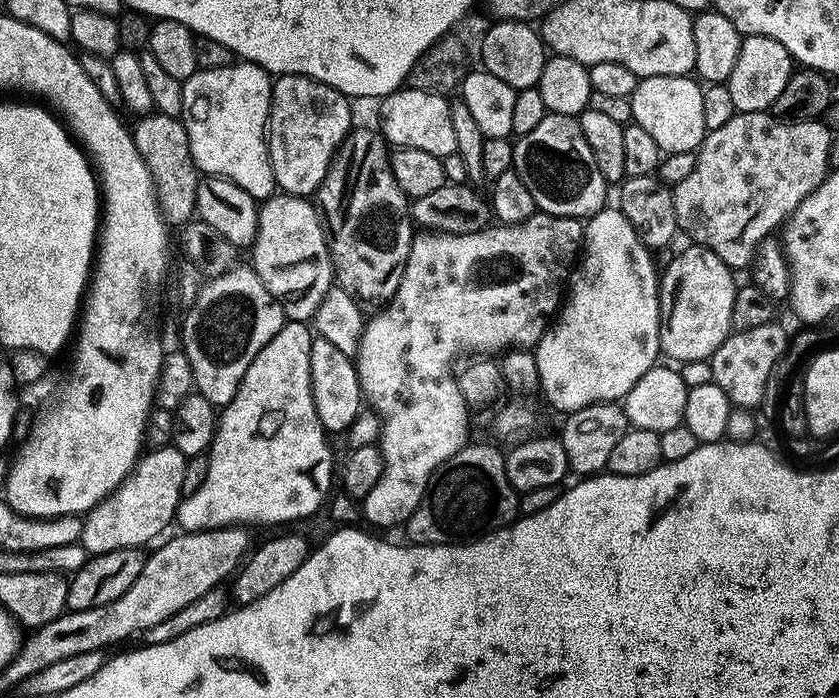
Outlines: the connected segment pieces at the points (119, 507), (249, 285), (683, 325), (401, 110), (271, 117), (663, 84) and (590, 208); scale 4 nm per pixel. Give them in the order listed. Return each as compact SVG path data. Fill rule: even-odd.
M171 446L145 451L133 464L128 476L109 493L105 500L95 504L83 517L84 525L80 531L79 543L84 544L88 554L101 556L123 548L140 548L145 546L144 544L150 543L155 536L163 537L165 535L165 533L163 534L164 527L175 521L176 512L180 509L180 501L183 497L182 478L185 459L177 448Z
M233 266L227 272L221 272L211 277L213 280L203 285L197 298L191 305L186 308L184 313L184 344L182 350L186 354L186 358L190 362L190 370L194 374L195 391L201 392L214 406L223 406L229 404L234 398L234 394L238 390L238 386L242 382L242 378L246 374L246 370L250 370L250 362L254 362L254 358L258 358L258 350L262 350L262 346L266 346L266 342L270 342L270 338L274 338L274 334L278 334L278 330L282 330L282 326L286 322L286 308L277 297L270 294L270 290L265 286L263 280L260 279L258 273L251 267L239 268Z
M688 246L685 252L680 252L672 261L668 264L668 269L663 269L662 275L658 280L658 295L660 297L660 351L666 357L676 360L672 362L687 362L690 360L707 360L711 361L712 355L718 350L718 346L722 346L722 342L732 332L732 323L730 322L730 310L734 310L734 294L738 287L737 281L732 281L734 276L733 269L729 268L728 265L723 264L718 258L718 254L714 254L708 248L702 248L699 246Z
M404 86L383 97L379 104L378 128L384 133L389 145L396 148L426 150L426 154L434 154L441 158L456 151L454 125L450 122L450 104L445 97Z
M276 76L272 80L272 105L268 111L268 152L272 156L276 187L281 193L308 198L320 188L332 155L353 127L352 108L348 104L351 104L349 97L315 80L313 76Z
M691 75L643 77L630 97L632 119L635 124L642 126L642 130L652 135L654 142L658 142L661 153L695 153L706 135L703 92L704 88Z
M549 114L530 130L530 134L519 137L513 143L514 158L512 166L526 182L526 190L530 190L530 198L534 198L537 209L549 216L575 216L577 218L591 218L601 212L609 203L608 191L610 185L604 179L602 170L598 170L598 162L586 142L586 138L580 129L580 121L575 116L563 116L562 114Z

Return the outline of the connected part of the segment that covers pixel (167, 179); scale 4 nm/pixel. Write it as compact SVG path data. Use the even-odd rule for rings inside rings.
M149 114L135 121L134 139L136 149L146 162L150 172L152 186L156 196L156 205L164 218L165 225L183 226L196 216L196 195L201 177L190 154L188 135L184 129L183 119L174 116Z

